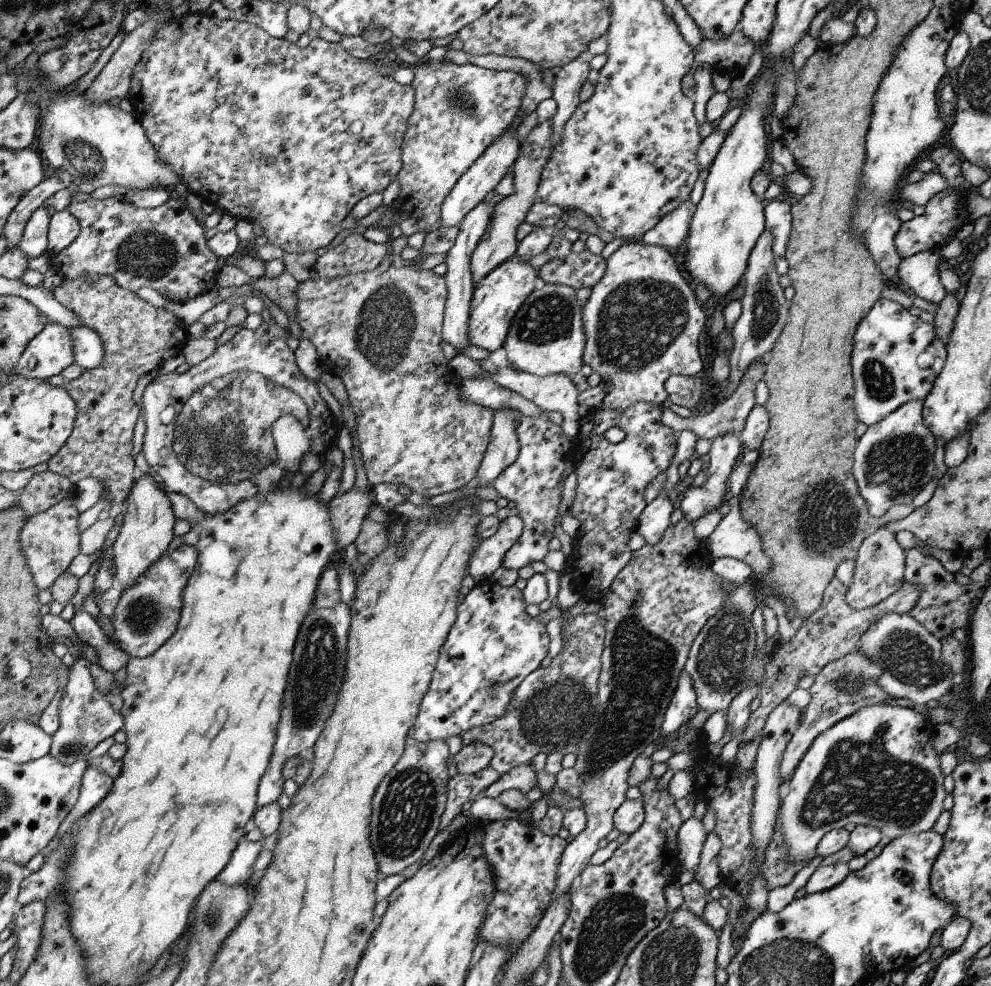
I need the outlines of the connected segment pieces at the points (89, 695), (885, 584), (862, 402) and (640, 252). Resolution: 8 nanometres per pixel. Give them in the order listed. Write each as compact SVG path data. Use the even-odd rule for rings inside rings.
M86 657L76 659L73 668L69 670L67 685L61 692L59 727L52 736L53 744L49 754L65 765L70 765L77 760L87 761L88 754L100 744L100 741L114 736L123 728L122 715L114 712L106 700L107 695L103 695L96 689L94 679L90 675L89 664Z
M883 524L878 527L859 546L853 579L846 595L846 602L854 610L859 611L877 605L896 592L905 581L906 551L898 545L896 532L892 526Z
M880 297L870 308L870 312L863 316L853 338L851 367L854 377L854 394L852 398L857 420L870 426L886 418L906 401L924 400L932 390L934 381L940 374L947 357L946 344L941 340L933 324L923 322L920 317L910 314L897 302Z
M640 240L624 243L607 260L605 273L593 286L592 293L583 306L582 315L586 337L583 350L583 362L589 364L591 368L601 376L602 381L609 381L611 383L611 388L609 387L609 389L606 390L607 393L603 398L602 404L604 404L605 408L615 408L621 411L640 401L661 406L668 397L665 382L670 376L682 375L685 377L696 377L698 376L698 372L704 368L700 352L698 351L698 342L700 342L700 334L702 334L702 330L704 330L704 324L706 324L709 310L697 301L693 284L689 284L680 274L682 274L682 272L678 270L676 260L674 260L671 251L667 251L661 246L644 244Z

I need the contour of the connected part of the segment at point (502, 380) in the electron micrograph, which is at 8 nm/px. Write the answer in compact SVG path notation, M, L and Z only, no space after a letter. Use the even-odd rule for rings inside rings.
M510 366L500 367L496 371L496 374L492 376L496 383L498 383L502 388L507 388L508 390L516 392L525 399L531 400L534 404L537 404L542 410L545 410L546 414L549 412L560 412L562 414L563 420L563 431L570 437L576 436L579 431L579 420L578 415L578 392L574 381L568 375L558 373L553 375L538 376L527 373L526 371L517 371Z

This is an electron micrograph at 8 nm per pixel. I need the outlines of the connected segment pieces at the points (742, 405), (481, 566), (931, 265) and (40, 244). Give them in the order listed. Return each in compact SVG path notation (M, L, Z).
M761 359L754 363L743 376L739 387L726 399L724 402L717 402L713 411L706 413L704 416L697 417L680 417L676 415L671 409L662 407L660 420L668 428L671 428L674 433L679 434L682 430L690 430L694 432L695 436L700 438L702 436L722 436L722 435L739 435L741 430L745 427L745 420L750 414L751 408L756 405L754 391L756 383L762 380L762 375L765 371L765 359Z
M512 515L501 520L496 534L482 540L470 560L470 576L476 584L492 579L492 574L502 566L506 552L516 544L523 533L523 520Z
M924 251L903 258L898 267L900 280L914 294L928 302L940 304L947 295L939 277L940 251Z
M40 205L28 219L19 240L19 247L29 258L46 254L48 252L49 220L47 207Z

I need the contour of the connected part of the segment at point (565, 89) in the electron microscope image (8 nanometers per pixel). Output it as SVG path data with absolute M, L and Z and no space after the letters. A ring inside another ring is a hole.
M588 51L577 56L572 62L565 64L555 76L553 82L553 99L556 101L556 114L551 119L553 132L553 148L561 141L566 121L574 114L581 103L578 94L582 84L590 72L590 54Z

